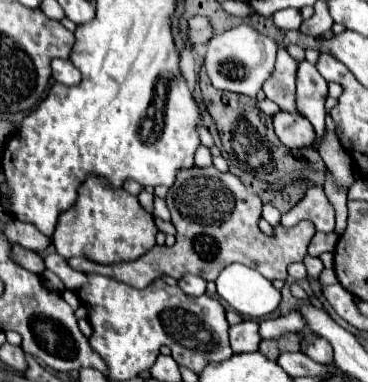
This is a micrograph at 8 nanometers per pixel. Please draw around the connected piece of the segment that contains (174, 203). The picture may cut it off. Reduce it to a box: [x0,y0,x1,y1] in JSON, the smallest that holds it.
[67,167,315,289]

